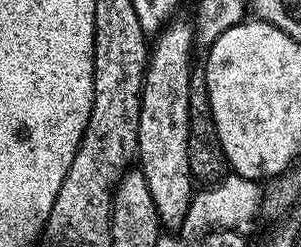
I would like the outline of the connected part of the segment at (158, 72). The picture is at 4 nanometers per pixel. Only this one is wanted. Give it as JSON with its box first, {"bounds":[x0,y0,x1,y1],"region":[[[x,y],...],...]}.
{"bounds":[137,18,196,230],"region":[[[175,18],[168,23],[162,32],[154,37],[149,48],[147,70],[143,74],[141,90],[141,114],[137,122],[137,157],[138,171],[145,174],[149,194],[153,194],[153,206],[157,206],[160,225],[167,230],[178,229],[191,205],[193,195],[193,177],[189,170],[189,82],[193,65],[191,65],[191,48],[196,47],[195,30],[190,19]]]}

